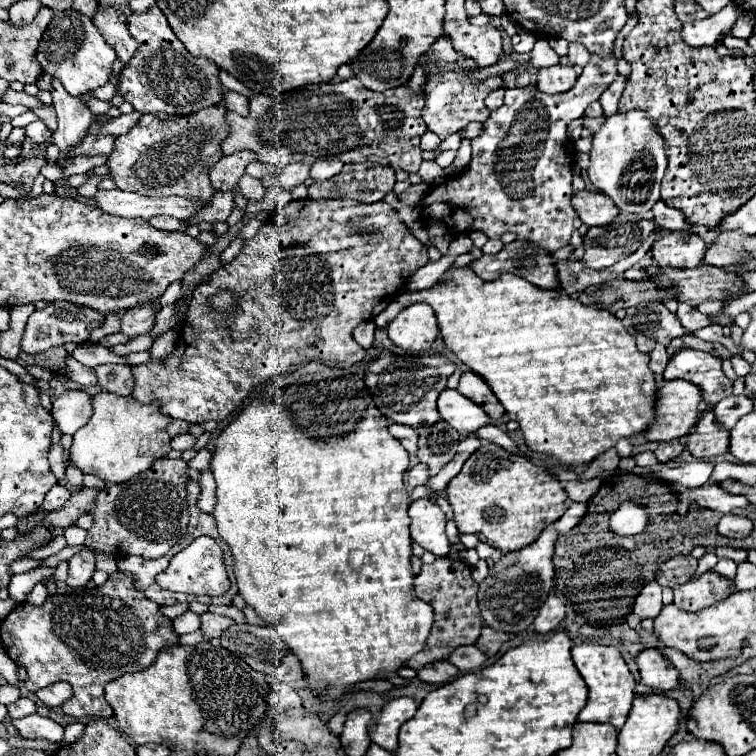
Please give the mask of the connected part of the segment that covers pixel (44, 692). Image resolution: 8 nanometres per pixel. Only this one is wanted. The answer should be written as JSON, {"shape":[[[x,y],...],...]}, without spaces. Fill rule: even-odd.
{"shape":[[[55,682],[55,684],[51,684],[51,686],[39,688],[35,694],[37,694],[37,698],[39,698],[45,706],[55,708],[55,706],[65,704],[65,702],[73,696],[73,690],[71,690],[71,686],[69,686],[67,682]]]}

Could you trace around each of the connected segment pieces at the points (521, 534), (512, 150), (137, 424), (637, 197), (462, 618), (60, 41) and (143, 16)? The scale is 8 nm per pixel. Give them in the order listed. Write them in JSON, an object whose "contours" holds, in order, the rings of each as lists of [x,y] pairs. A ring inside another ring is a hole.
{"contours":[[[[487,442],[471,454],[461,474],[449,482],[447,500],[455,510],[459,532],[475,534],[501,552],[521,550],[533,544],[541,530],[559,520],[567,510],[567,492],[547,468]]],[[[615,54],[601,58],[591,56],[583,74],[577,78],[573,90],[557,96],[539,92],[537,88],[509,88],[505,90],[505,102],[501,108],[491,112],[483,122],[483,132],[471,140],[473,156],[461,174],[447,178],[443,184],[433,186],[431,192],[419,202],[421,220],[445,222],[451,232],[483,232],[489,238],[501,238],[503,232],[515,232],[519,238],[529,238],[541,244],[545,250],[555,252],[569,244],[573,234],[573,220],[577,218],[571,206],[571,140],[567,136],[567,126],[573,118],[581,118],[585,108],[599,100],[605,88],[617,78],[617,58]]],[[[99,392],[93,396],[93,416],[89,424],[73,434],[71,462],[83,474],[99,476],[107,484],[121,484],[149,470],[157,458],[163,458],[171,450],[171,438],[187,430],[187,422],[163,416],[157,404],[139,404],[133,396]]],[[[641,110],[629,114],[615,114],[607,118],[601,130],[593,136],[593,148],[589,152],[591,164],[587,176],[591,184],[607,194],[621,212],[647,214],[659,200],[659,184],[667,168],[667,156],[661,136],[655,132],[649,118]]],[[[439,558],[433,564],[423,564],[421,574],[415,576],[415,580],[413,580],[413,588],[415,588],[417,598],[421,598],[433,606],[435,622],[433,622],[425,648],[419,654],[415,654],[411,660],[407,660],[405,666],[419,670],[427,664],[447,660],[449,654],[461,644],[477,642],[481,626],[483,626],[479,606],[477,606],[477,584],[471,578],[471,568],[463,560]]],[[[69,8],[53,16],[47,30],[43,32],[35,58],[41,64],[43,72],[57,78],[71,96],[83,96],[109,82],[111,64],[115,62],[117,56],[115,50],[105,44],[103,36],[91,22],[91,18]]],[[[151,6],[147,12],[133,12],[127,22],[129,32],[137,40],[139,48],[123,70],[119,94],[137,112],[165,112],[171,116],[187,116],[201,108],[215,106],[223,100],[221,82],[217,78],[217,64],[209,62],[209,58],[193,58],[173,34],[173,30],[169,30],[169,22],[157,6]]]]}

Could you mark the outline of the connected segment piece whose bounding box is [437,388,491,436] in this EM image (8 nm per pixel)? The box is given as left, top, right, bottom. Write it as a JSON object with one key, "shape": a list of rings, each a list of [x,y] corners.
{"shape":[[[443,390],[437,400],[437,406],[441,418],[461,436],[473,436],[481,426],[491,424],[491,418],[475,402],[469,402],[457,390]]]}

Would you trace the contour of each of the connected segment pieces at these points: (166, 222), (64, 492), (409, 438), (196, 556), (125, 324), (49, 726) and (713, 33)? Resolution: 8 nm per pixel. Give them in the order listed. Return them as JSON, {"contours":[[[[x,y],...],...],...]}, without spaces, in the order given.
{"contours":[[[[153,216],[153,218],[149,218],[147,220],[151,226],[155,226],[157,230],[179,230],[179,232],[185,232],[185,228],[187,226],[183,226],[181,224],[181,220],[177,220],[177,218],[171,218],[171,216]]],[[[55,484],[55,486],[47,492],[47,496],[45,496],[43,504],[41,504],[41,510],[45,510],[45,512],[57,510],[57,508],[61,508],[61,506],[69,500],[69,496],[71,496],[71,492],[69,492],[67,488]]],[[[391,424],[389,426],[389,432],[403,444],[403,448],[407,452],[417,452],[417,438],[419,438],[419,430],[413,430],[411,426],[397,426],[397,424]]],[[[201,536],[201,538],[193,540],[185,550],[181,550],[179,554],[175,554],[171,558],[169,568],[157,576],[157,584],[161,584],[161,588],[165,588],[165,590],[185,592],[185,594],[193,594],[193,596],[225,594],[229,590],[229,578],[227,578],[227,570],[223,564],[221,546],[209,536]]],[[[145,302],[141,306],[131,308],[121,320],[121,332],[127,334],[129,338],[139,336],[139,334],[147,334],[155,326],[157,312],[159,310],[155,308],[155,302]]],[[[31,714],[31,716],[19,718],[19,720],[11,720],[11,724],[15,726],[15,730],[23,738],[45,738],[51,742],[63,740],[63,726],[57,724],[55,720],[39,716],[39,714]]],[[[731,4],[707,20],[685,22],[681,28],[681,38],[685,44],[689,44],[693,48],[715,46],[719,42],[721,32],[729,32],[733,22],[739,18],[739,14],[741,14],[741,10],[737,10],[737,6]]]]}

